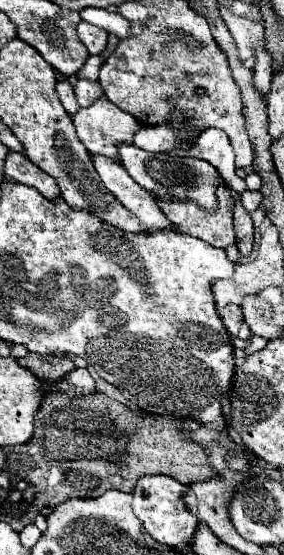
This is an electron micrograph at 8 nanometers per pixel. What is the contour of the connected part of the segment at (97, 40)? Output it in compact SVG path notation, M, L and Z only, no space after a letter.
M80 21L76 31L78 31L78 37L86 45L90 55L100 55L106 49L106 41L108 41L108 33L106 31L102 31L102 29L86 23L86 21Z

